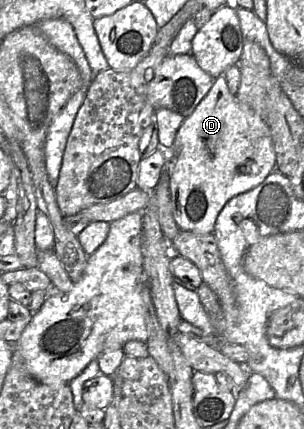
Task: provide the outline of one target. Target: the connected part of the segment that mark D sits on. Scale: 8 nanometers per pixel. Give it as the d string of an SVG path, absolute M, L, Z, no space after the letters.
M219 75L193 113L185 118L172 146L170 193L177 226L180 230L199 234L213 233L224 205L236 195L258 186L275 170L276 151L269 126L257 113L241 103L236 94L230 92L224 75Z

